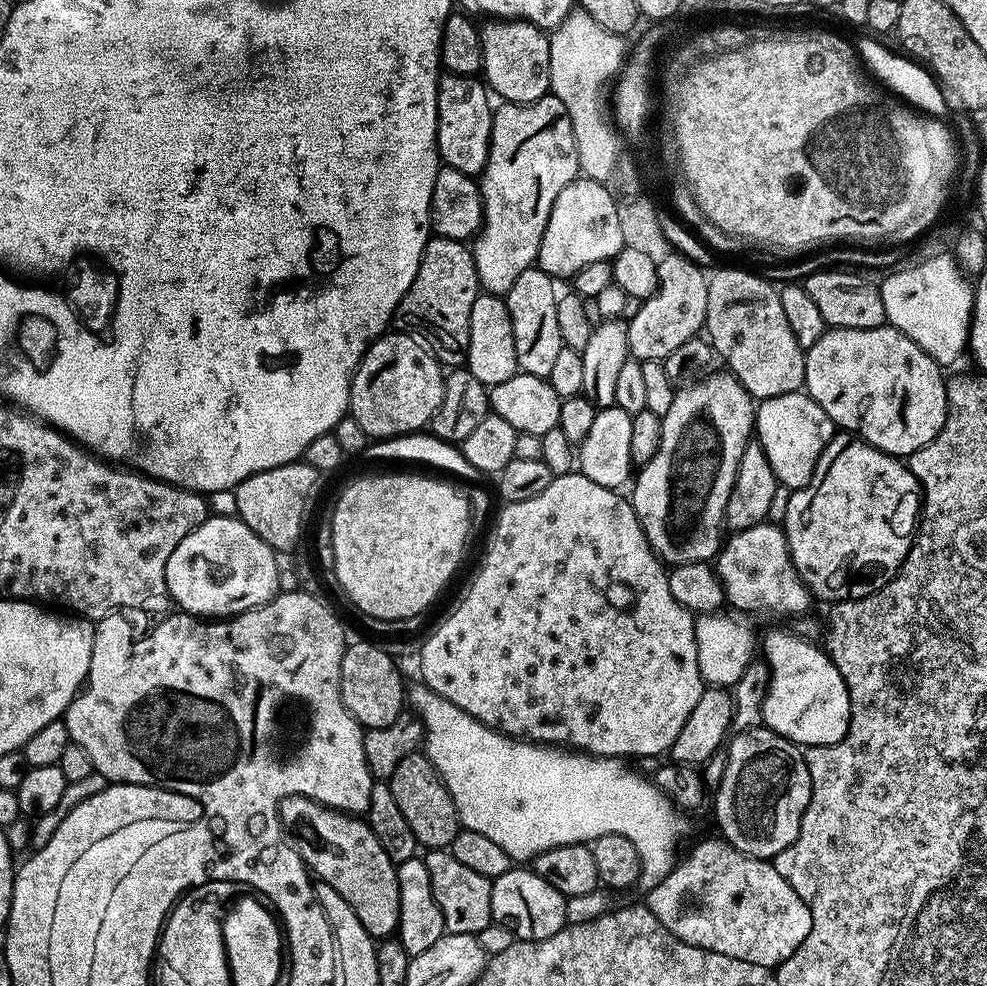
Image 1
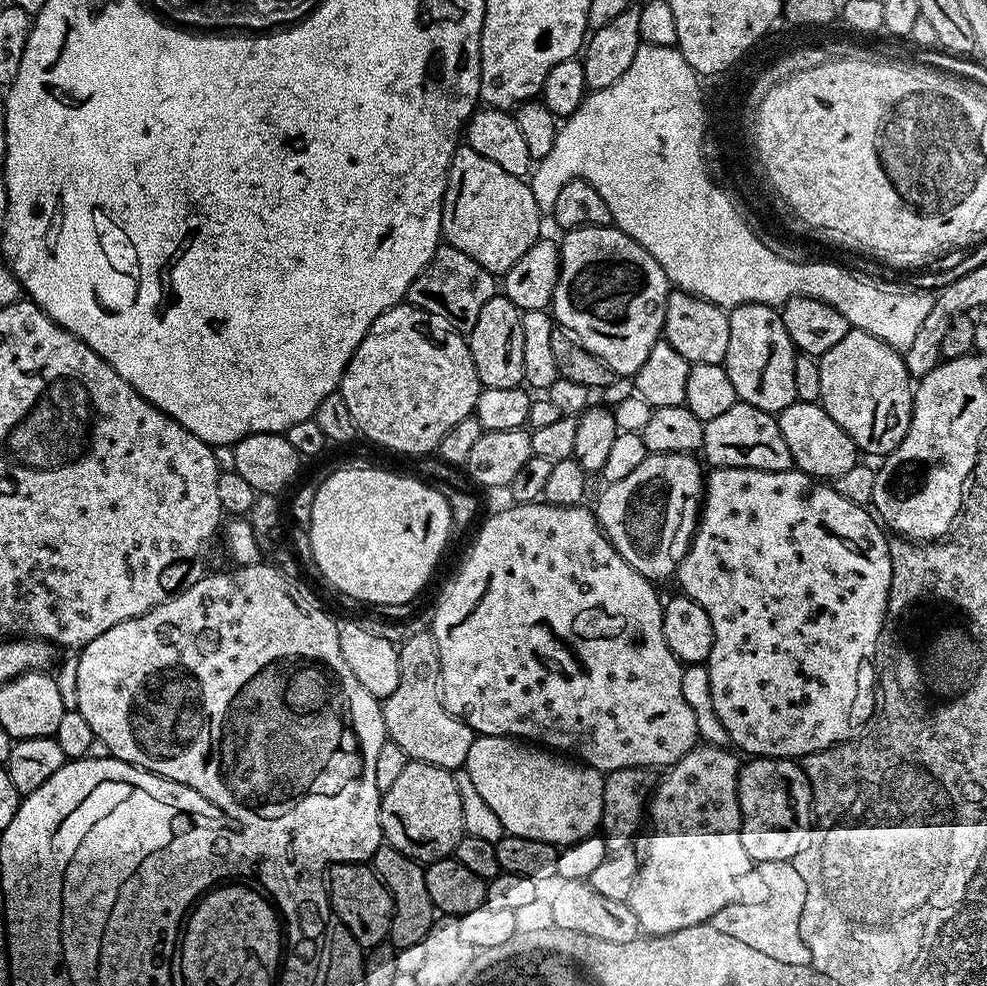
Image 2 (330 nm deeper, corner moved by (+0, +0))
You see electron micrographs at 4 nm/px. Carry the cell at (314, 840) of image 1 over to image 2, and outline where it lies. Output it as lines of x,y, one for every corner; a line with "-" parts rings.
367,863
333,864
326,876
330,908
335,919
354,934
360,947
369,950
389,939
392,931
392,896
387,886

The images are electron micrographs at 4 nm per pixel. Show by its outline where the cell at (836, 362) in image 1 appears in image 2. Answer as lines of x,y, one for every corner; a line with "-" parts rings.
852,328
846,338
838,342
838,346
830,346
830,350
826,350
826,354
819,357
819,362
822,374
819,403
823,404
830,418
834,418
834,422
838,422
838,426
842,426
846,434
850,434
861,453
869,452
872,456
883,458
895,450
902,438
906,438
906,430
912,417
914,384
904,365
903,355
886,342
874,338
874,334
864,332
860,328

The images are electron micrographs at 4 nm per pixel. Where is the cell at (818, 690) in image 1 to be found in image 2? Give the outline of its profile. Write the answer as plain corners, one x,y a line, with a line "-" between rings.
712,468
707,473
704,486
704,498
700,509
700,519
696,525
696,533
692,535
692,545
688,548
687,554
682,558
678,569
678,581
682,587
683,595
689,596
706,614
710,614
710,622
714,626
714,646
710,650
710,658
706,662
710,674
710,698
714,698
714,714
718,714
718,722
726,726
726,734
729,741
741,753
749,752
749,757
757,756
778,756
781,758
803,758
811,752
821,752
823,748
831,748
833,744
842,744
849,740
856,739
869,727
870,721
876,710
876,647
880,645
880,631
884,625
884,615
888,609
888,595
890,594
890,582
892,581
892,563
890,562
890,540
885,529
878,523
877,517
867,507
855,504
848,496
843,496
836,488
831,488
831,483
821,482
819,479
807,476
799,470
786,472
771,472
770,470
746,470
745,468

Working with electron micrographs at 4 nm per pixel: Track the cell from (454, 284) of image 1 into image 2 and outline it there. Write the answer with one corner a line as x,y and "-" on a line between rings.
441,246
430,258
430,262
414,278
406,297
407,303
416,308
426,310
430,314
438,314
438,318
446,318
453,328
467,334
472,331
474,322
478,322
478,314
482,314
482,306
490,302
498,294
498,280
493,273
478,266
474,258
466,258
462,250

